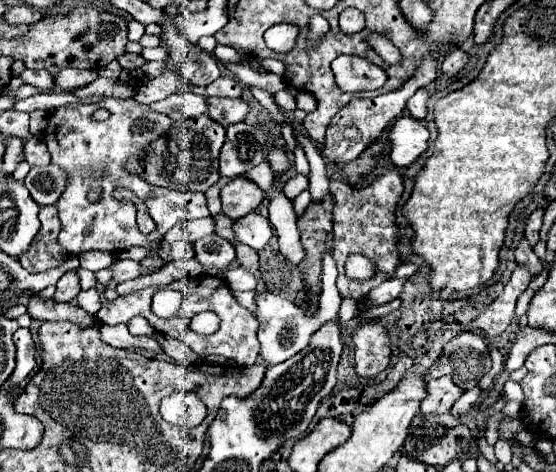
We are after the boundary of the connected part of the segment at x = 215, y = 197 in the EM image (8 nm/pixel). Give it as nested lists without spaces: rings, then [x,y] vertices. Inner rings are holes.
[[[219,178],[219,182],[217,184],[213,184],[213,188],[209,188],[207,192],[205,192],[205,196],[207,196],[207,206],[209,206],[209,212],[211,214],[217,214],[217,212],[221,212],[221,200],[219,200],[219,190],[227,184],[229,180],[225,180],[225,178]]]

